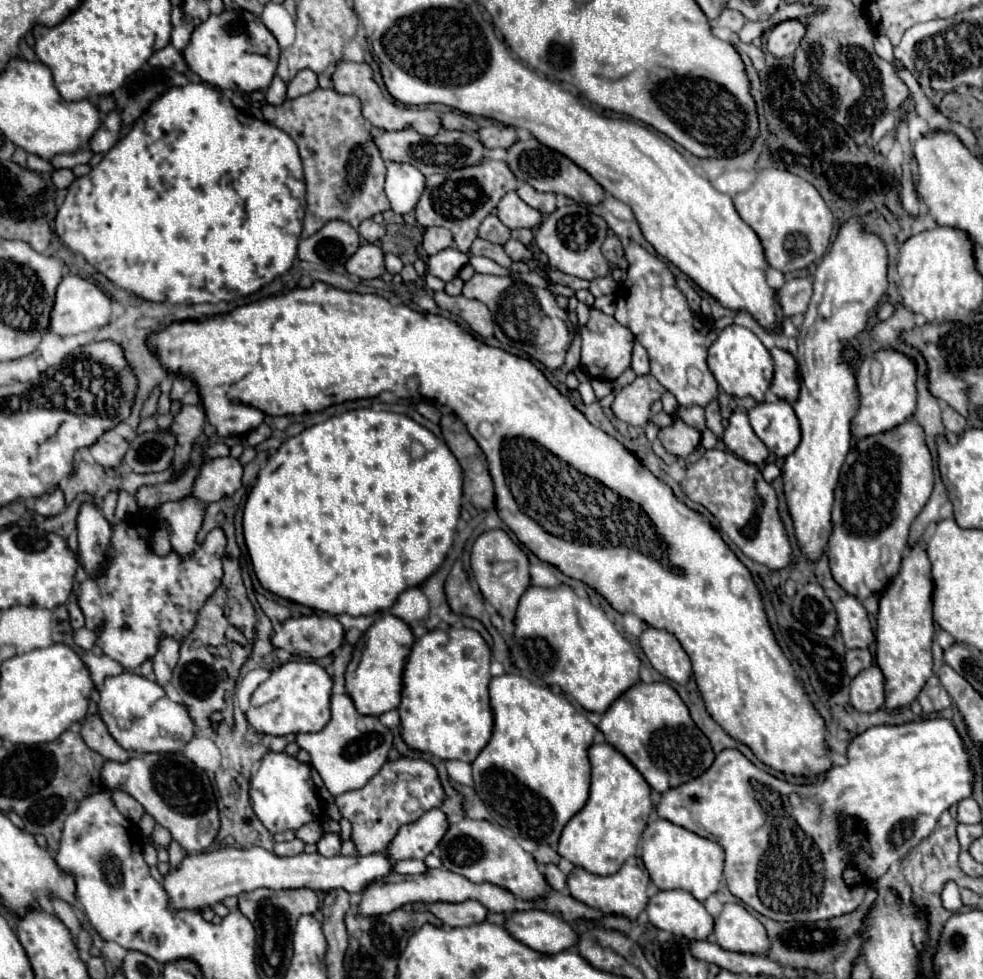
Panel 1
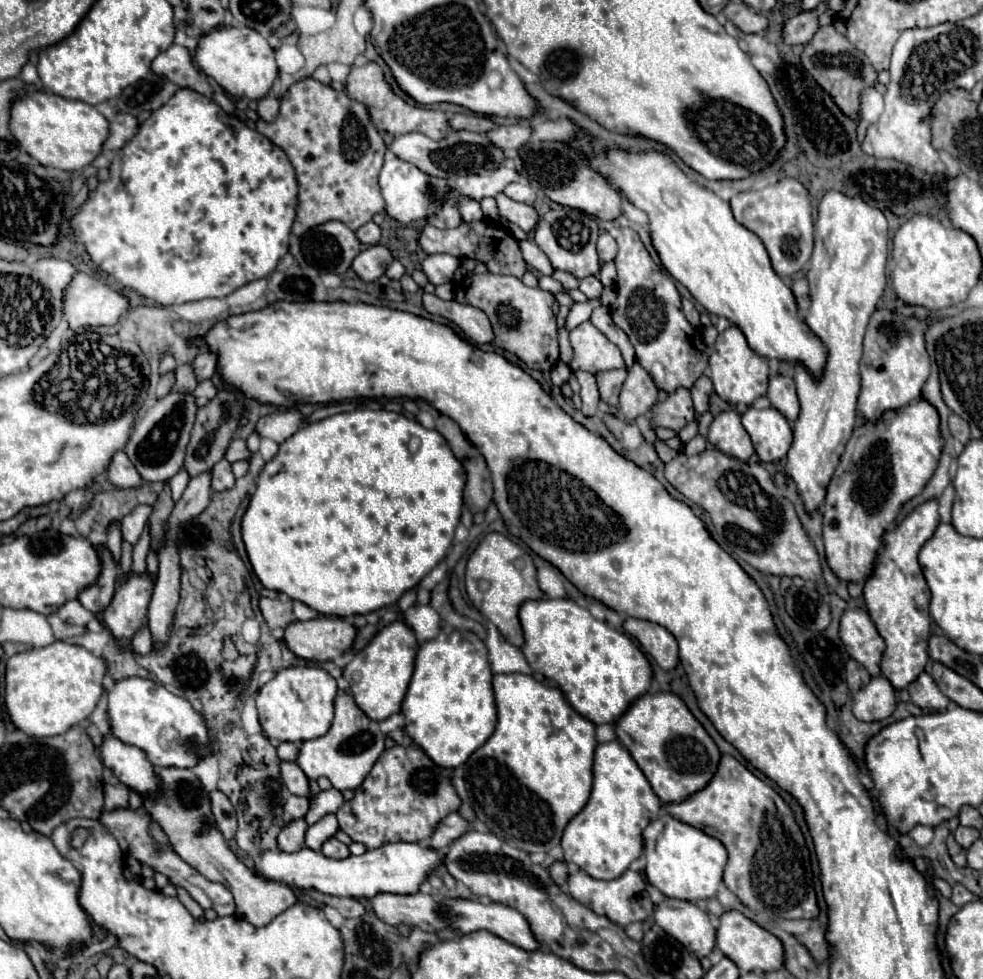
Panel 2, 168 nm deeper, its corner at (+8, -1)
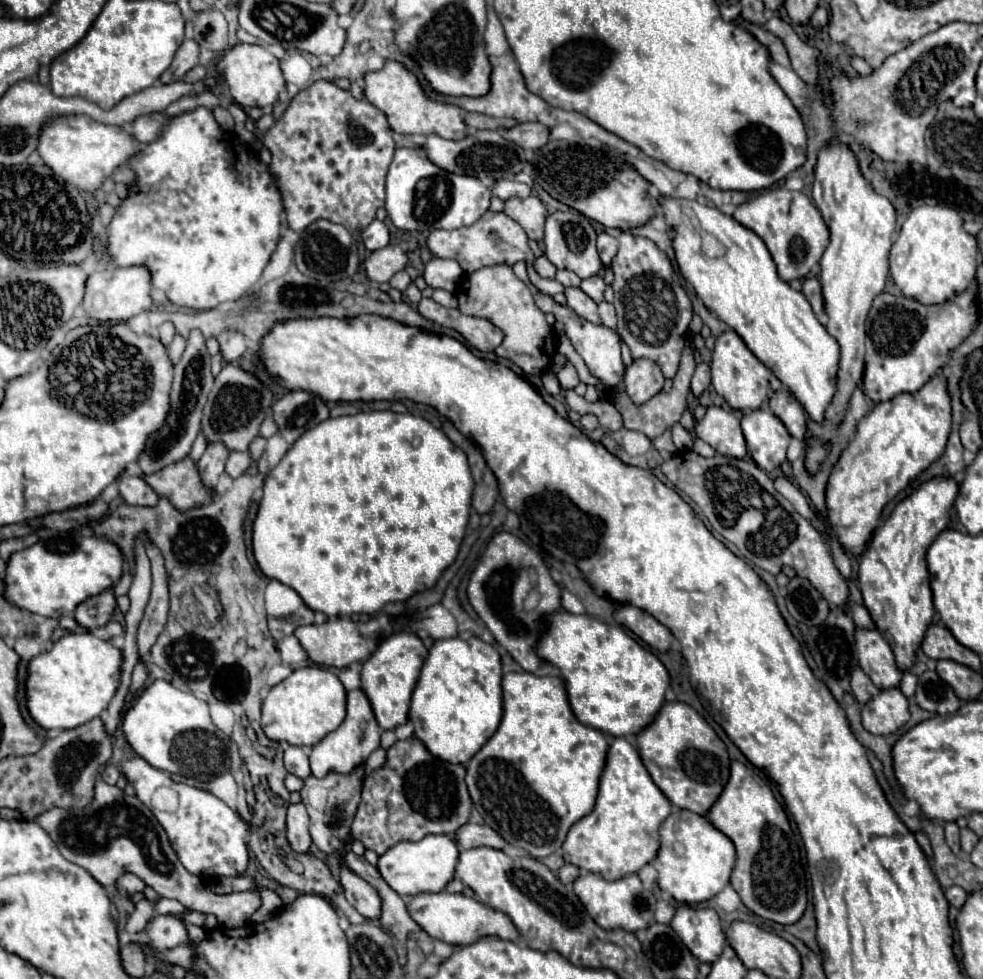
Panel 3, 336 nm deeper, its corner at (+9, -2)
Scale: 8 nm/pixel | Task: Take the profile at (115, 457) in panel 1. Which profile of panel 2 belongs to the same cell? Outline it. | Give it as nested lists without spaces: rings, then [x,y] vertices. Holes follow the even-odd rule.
[[[117,451],[107,467],[107,479],[121,489],[129,489],[129,487],[139,487],[143,483],[143,479],[139,477],[137,469],[131,465],[129,457],[125,455],[125,451]]]

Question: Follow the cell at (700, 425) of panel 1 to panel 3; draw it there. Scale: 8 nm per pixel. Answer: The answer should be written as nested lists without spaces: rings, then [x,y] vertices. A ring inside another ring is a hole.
[[[686,346],[686,350],[682,352],[682,364],[678,368],[678,374],[674,376],[674,386],[670,392],[660,392],[656,394],[654,398],[650,398],[650,402],[644,402],[644,404],[634,404],[628,394],[620,388],[614,388],[610,394],[608,394],[608,402],[612,402],[618,412],[622,414],[622,422],[624,422],[624,428],[628,430],[638,430],[638,432],[644,432],[648,438],[658,438],[666,428],[672,428],[682,412],[686,410],[686,398],[688,398],[688,392],[690,392],[690,378],[694,374],[694,368],[696,368],[696,362],[694,362],[694,348],[692,346]]]

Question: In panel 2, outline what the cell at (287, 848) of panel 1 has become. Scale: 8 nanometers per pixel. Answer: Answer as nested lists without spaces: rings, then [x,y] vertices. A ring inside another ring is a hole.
[[[297,819],[289,825],[285,825],[277,837],[277,843],[279,843],[279,849],[281,851],[287,851],[287,853],[295,853],[299,849],[303,849],[303,835],[305,835],[305,829],[307,829],[307,823],[305,819]]]

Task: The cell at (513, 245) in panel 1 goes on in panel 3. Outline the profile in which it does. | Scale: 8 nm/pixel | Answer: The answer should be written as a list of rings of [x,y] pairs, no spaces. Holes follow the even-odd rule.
[[[558,270],[556,280],[558,280],[560,284],[564,284],[564,286],[580,286],[580,282],[582,282],[582,280],[580,280],[574,272],[570,272],[570,270]]]

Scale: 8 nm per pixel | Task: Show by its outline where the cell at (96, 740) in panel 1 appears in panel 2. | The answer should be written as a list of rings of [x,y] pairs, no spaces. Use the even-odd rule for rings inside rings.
[[[103,735],[99,755],[105,767],[109,767],[121,783],[143,795],[157,791],[157,775],[145,753],[133,745],[121,743],[113,735]]]

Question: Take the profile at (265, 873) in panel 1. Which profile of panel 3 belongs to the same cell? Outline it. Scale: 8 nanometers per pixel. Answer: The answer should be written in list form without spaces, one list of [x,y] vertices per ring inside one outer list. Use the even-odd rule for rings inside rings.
[[[426,836],[420,842],[400,842],[378,860],[378,872],[392,890],[400,896],[414,896],[420,892],[440,892],[454,878],[458,862],[458,842],[450,836]]]

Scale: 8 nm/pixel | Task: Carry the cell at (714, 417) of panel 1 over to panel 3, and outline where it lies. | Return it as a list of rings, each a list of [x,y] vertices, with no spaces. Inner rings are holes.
[[[702,362],[696,366],[696,372],[692,376],[692,394],[700,396],[708,386],[710,386],[710,366]]]

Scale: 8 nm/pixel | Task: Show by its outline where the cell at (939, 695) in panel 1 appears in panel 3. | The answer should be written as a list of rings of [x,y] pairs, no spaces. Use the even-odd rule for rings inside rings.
[[[926,670],[920,676],[918,688],[916,688],[916,702],[920,708],[932,712],[932,714],[952,714],[956,712],[964,702],[956,696],[950,684],[946,684],[936,672]]]

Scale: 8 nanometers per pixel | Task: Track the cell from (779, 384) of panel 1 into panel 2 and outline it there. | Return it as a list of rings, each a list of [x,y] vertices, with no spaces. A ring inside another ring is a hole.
[[[771,375],[769,377],[767,397],[769,397],[771,405],[777,411],[781,411],[791,423],[797,419],[799,401],[797,401],[797,393],[795,393],[795,383],[793,383],[791,377],[787,377],[787,375]]]

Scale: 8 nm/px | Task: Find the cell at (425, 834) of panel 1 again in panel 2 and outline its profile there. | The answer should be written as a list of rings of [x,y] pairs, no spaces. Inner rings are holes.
[[[449,813],[439,821],[439,825],[433,829],[433,835],[429,839],[429,849],[447,849],[453,839],[463,835],[469,829],[469,823],[459,813]]]

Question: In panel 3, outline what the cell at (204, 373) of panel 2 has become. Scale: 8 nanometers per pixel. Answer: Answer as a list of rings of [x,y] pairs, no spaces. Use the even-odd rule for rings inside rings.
[[[224,330],[220,334],[220,350],[224,356],[224,362],[234,362],[246,352],[246,338],[242,332],[236,330]]]

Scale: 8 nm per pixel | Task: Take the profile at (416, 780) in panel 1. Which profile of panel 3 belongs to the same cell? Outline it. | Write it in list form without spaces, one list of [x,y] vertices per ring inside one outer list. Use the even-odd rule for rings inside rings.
[[[416,738],[398,740],[386,750],[386,764],[364,780],[362,804],[352,822],[352,838],[382,856],[398,842],[418,842],[428,834],[456,834],[470,820],[472,798],[466,790],[466,768],[432,756]]]

